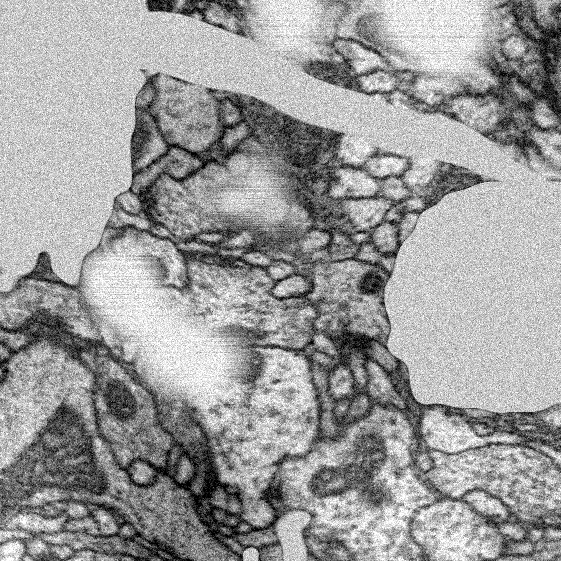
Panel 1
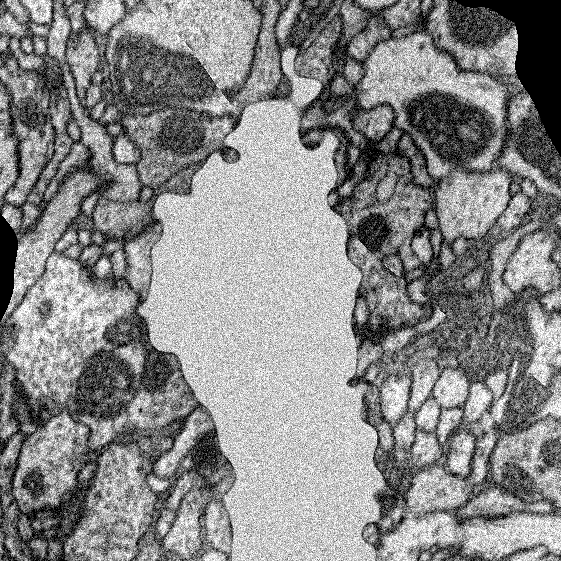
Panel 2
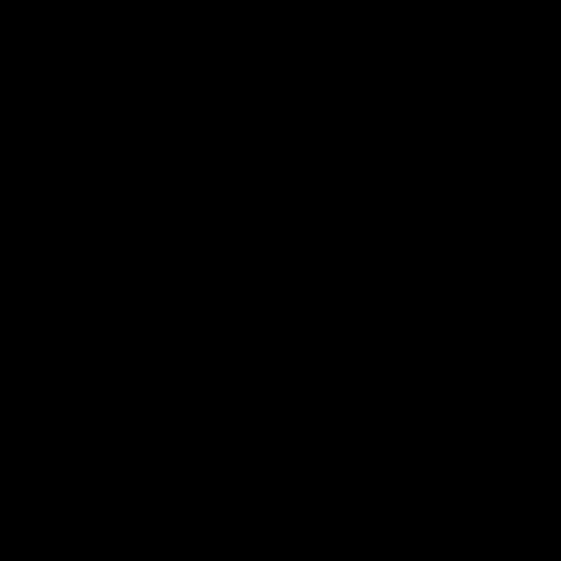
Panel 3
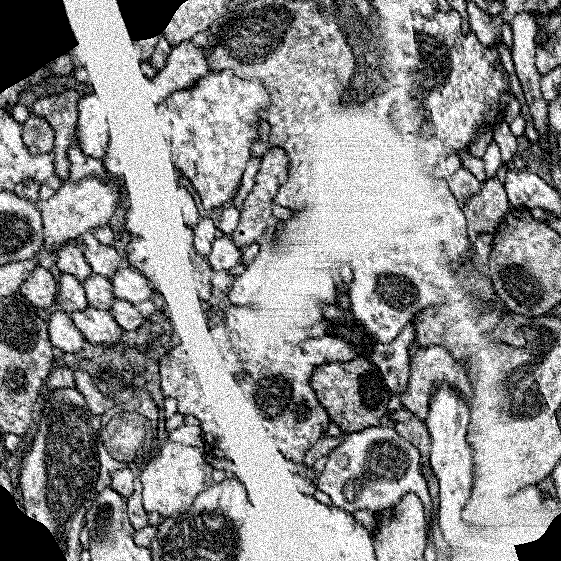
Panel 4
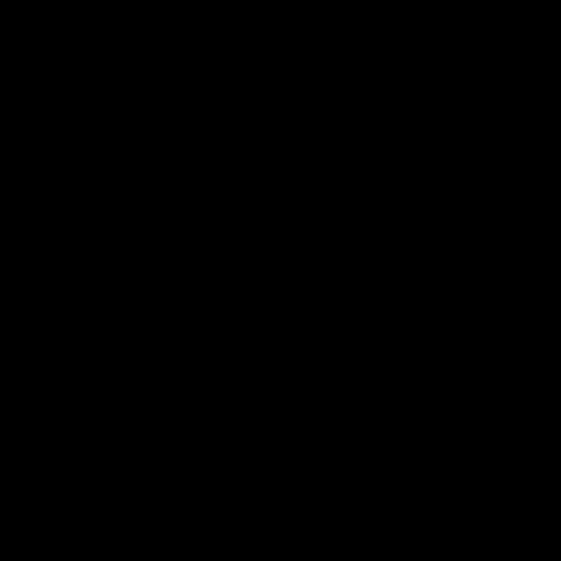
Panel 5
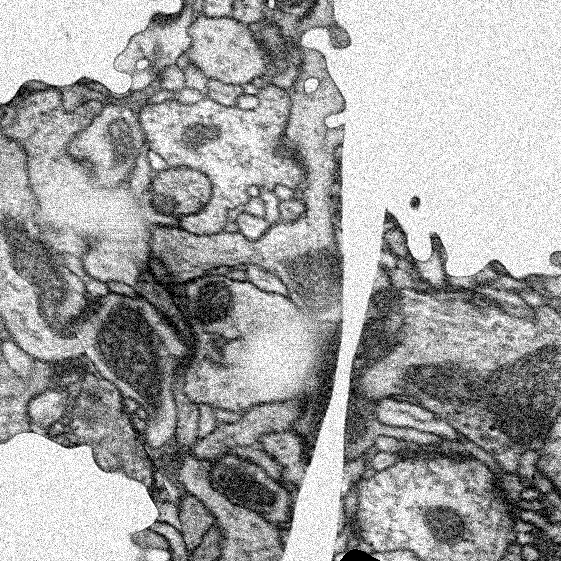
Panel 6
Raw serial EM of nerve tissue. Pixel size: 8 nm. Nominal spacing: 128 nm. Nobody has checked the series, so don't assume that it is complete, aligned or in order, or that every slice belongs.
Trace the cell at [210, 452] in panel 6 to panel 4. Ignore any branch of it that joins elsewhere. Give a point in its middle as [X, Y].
[289, 43]

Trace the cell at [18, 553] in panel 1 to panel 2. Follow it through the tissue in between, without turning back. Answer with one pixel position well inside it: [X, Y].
[39, 5]

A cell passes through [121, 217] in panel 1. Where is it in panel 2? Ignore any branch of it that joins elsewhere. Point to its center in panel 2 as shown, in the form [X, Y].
[404, 72]

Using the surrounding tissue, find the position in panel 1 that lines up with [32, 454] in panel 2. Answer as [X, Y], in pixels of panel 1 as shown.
[445, 550]

